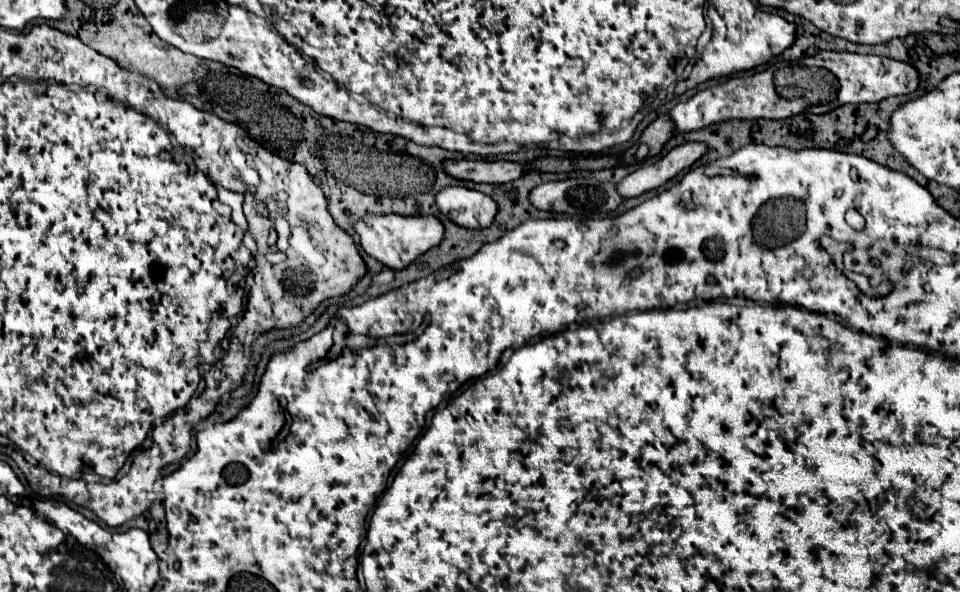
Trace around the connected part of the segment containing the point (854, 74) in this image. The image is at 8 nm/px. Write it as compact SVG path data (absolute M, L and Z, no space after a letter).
M824 50L816 56L802 58L798 60L802 66L818 66L830 70L838 82L840 82L840 94L832 104L826 104L824 108L832 110L844 104L862 104L862 102L878 102L888 96L898 96L898 94L910 94L918 88L918 72L914 66L906 62L898 62L886 56L874 56L874 54L854 54L854 52L834 52L834 50Z

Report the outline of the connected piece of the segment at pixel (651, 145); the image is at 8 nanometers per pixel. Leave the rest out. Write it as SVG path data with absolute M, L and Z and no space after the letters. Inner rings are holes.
M658 116L644 132L642 132L642 142L648 146L648 156L656 156L662 146L672 138L672 120L668 116Z

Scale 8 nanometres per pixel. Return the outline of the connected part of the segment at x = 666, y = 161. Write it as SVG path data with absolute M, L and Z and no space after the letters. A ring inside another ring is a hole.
M686 142L682 146L676 146L656 164L650 164L626 176L618 184L618 194L622 198L634 198L648 190L654 190L666 184L670 178L674 178L680 170L692 166L704 152L706 152L706 146L700 142Z

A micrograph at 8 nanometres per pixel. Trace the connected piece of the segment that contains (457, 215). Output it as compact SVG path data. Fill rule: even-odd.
M462 186L442 188L436 192L434 200L440 214L470 230L488 228L496 216L496 202L490 196Z

